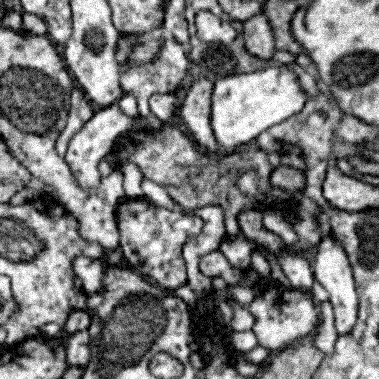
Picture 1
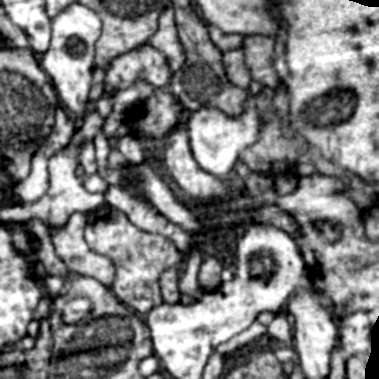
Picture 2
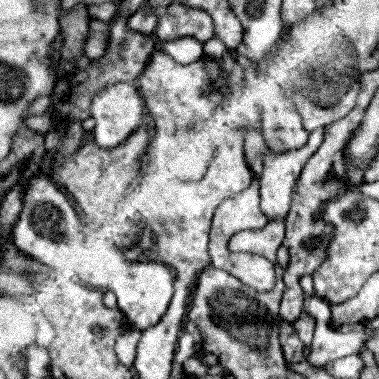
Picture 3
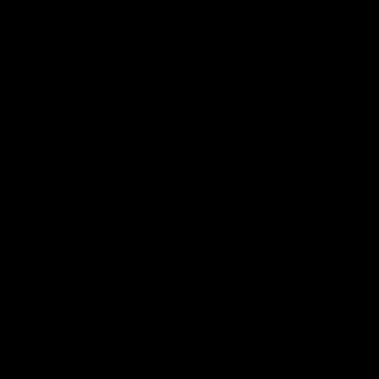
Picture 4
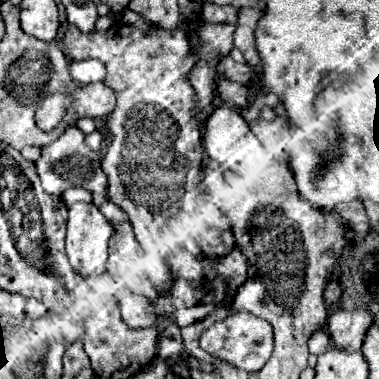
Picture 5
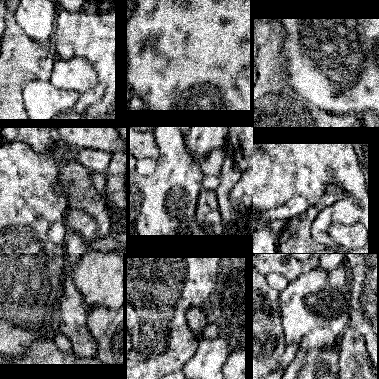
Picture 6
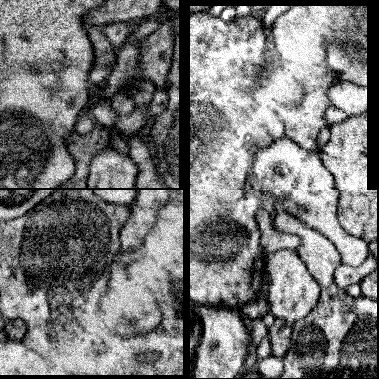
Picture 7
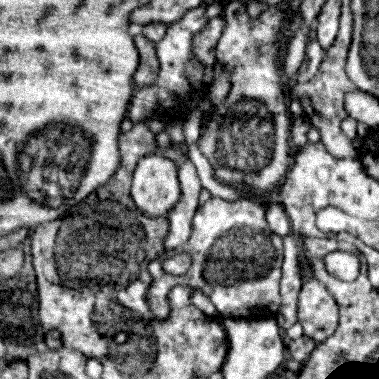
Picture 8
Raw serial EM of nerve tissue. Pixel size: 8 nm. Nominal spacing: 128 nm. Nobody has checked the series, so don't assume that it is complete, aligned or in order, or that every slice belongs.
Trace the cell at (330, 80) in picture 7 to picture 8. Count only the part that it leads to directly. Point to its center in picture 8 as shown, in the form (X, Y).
(323, 100)

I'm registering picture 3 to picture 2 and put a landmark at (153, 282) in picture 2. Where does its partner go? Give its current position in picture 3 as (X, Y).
(177, 239)

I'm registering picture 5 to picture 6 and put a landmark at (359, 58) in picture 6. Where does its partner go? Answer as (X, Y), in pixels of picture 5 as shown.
(347, 156)

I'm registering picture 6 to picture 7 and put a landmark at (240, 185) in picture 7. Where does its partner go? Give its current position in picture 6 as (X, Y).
(357, 323)

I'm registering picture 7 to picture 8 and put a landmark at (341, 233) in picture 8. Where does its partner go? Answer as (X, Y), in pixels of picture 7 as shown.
(319, 222)

